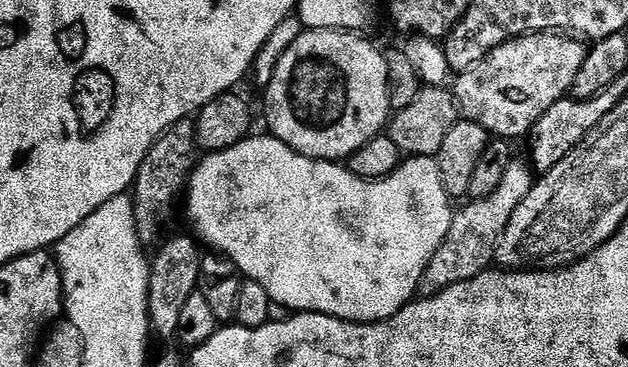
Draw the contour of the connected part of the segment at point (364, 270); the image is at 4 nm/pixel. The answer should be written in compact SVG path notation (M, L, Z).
M249 135L226 151L209 153L201 156L197 161L186 188L188 217L192 220L193 227L196 228L195 236L205 246L208 244L209 250L229 257L240 268L241 274L247 280L262 283L262 287L266 287L272 301L277 301L296 313L321 313L343 321L370 323L390 319L403 305L413 300L420 287L422 271L426 271L426 263L434 259L434 251L442 247L442 239L446 239L446 231L450 231L454 212L454 205L448 196L446 187L442 187L442 175L438 171L435 160L431 157L408 157L401 160L398 168L389 177L367 181L365 177L354 175L343 164L315 161L313 157L303 157L302 154L295 153L290 146L274 136L256 136Z

